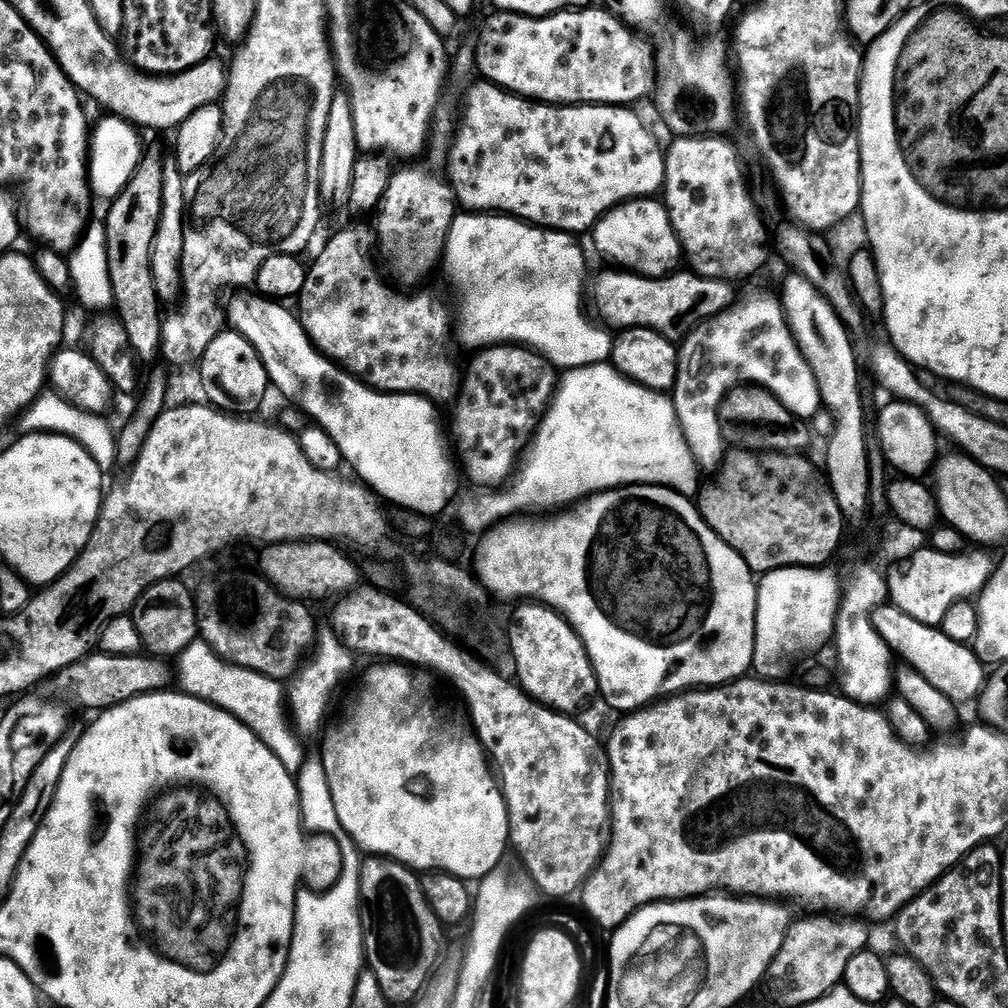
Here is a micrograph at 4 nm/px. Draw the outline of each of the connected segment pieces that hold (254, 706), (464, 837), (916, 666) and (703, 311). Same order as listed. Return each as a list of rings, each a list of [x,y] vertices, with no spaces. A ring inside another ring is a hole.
[[[199,638],[190,646],[186,646],[186,650],[180,653],[175,664],[176,680],[181,684],[177,685],[185,696],[193,696],[206,701],[207,704],[214,704],[234,718],[238,718],[276,755],[278,762],[282,762],[282,766],[286,766],[288,772],[299,773],[306,754],[303,754],[299,744],[301,741],[289,726],[281,681],[228,663],[217,656],[205,640]]]
[[[386,662],[380,667],[382,668],[372,668],[365,674],[364,685],[360,688],[360,697],[357,698],[348,720],[342,721],[337,728],[330,729],[331,727],[329,727],[323,733],[325,736],[322,759],[326,770],[326,782],[330,786],[330,798],[334,798],[334,810],[338,814],[342,826],[348,831],[348,835],[365,853],[368,851],[368,854],[394,860],[397,864],[405,865],[413,870],[439,870],[449,872],[452,876],[459,876],[465,882],[479,882],[501,867],[500,859],[503,858],[504,851],[509,851],[510,848],[508,804],[504,800],[503,791],[498,787],[498,780],[490,767],[489,757],[479,740],[467,727],[464,729],[460,724],[451,724],[428,701],[427,694],[416,685],[415,678],[404,676],[405,669],[399,663]]]
[[[893,604],[880,605],[872,612],[872,625],[878,630],[879,636],[887,642],[900,659],[911,662],[910,667],[922,678],[930,682],[946,698],[957,702],[975,701],[984,691],[986,685],[986,665],[967,643],[960,643],[950,638],[940,628],[931,628],[919,624],[910,614],[900,611]],[[916,656],[916,661],[912,661]]]
[[[627,270],[612,271],[616,272],[606,273],[596,284],[596,308],[600,311],[599,319],[616,330],[655,328],[667,340],[680,342],[697,326],[719,316],[733,303],[733,285],[727,280],[711,280],[688,270],[660,279],[638,276]]]

